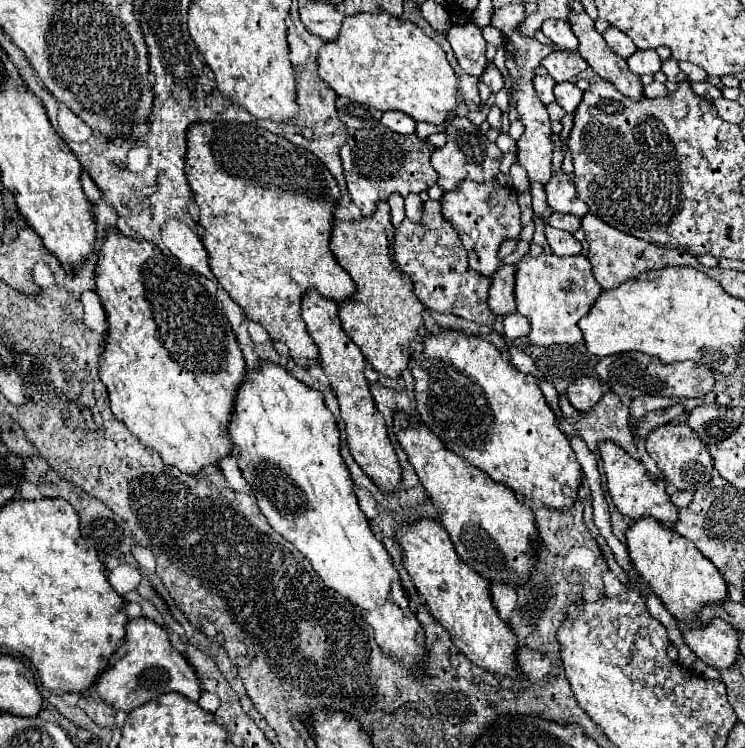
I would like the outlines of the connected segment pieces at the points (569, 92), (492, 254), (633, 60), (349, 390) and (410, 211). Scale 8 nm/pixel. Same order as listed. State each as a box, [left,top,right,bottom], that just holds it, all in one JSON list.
[[555,82,583,114],[441,180,529,278],[627,50,661,76],[301,290,401,490],[405,192,423,224]]

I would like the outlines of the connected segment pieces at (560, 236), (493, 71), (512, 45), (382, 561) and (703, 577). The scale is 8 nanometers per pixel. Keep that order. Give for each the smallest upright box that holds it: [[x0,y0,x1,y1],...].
[[545,224,581,256],[479,62,503,94],[491,4,557,184],[229,360,425,668],[625,516,727,622]]

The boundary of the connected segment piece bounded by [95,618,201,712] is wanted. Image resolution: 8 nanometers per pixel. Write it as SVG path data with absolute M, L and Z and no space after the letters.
M135 618L129 620L125 644L111 656L109 668L97 680L95 692L115 710L131 712L133 708L167 692L179 692L197 702L201 696L201 682L185 656L171 646L169 636L161 626L147 618Z

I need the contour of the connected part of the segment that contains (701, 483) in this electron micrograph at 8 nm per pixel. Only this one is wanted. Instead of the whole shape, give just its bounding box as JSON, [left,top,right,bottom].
[645,424,713,492]

